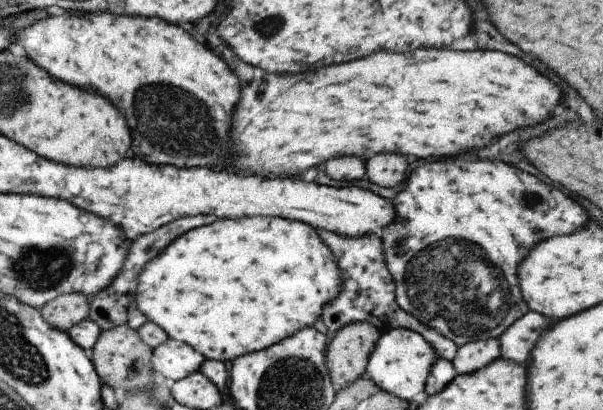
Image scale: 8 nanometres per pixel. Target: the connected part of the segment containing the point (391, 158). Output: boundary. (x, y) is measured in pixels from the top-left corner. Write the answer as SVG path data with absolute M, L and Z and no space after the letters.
M394 153L374 155L364 165L366 165L365 177L380 187L391 188L405 179L406 161L400 155Z

